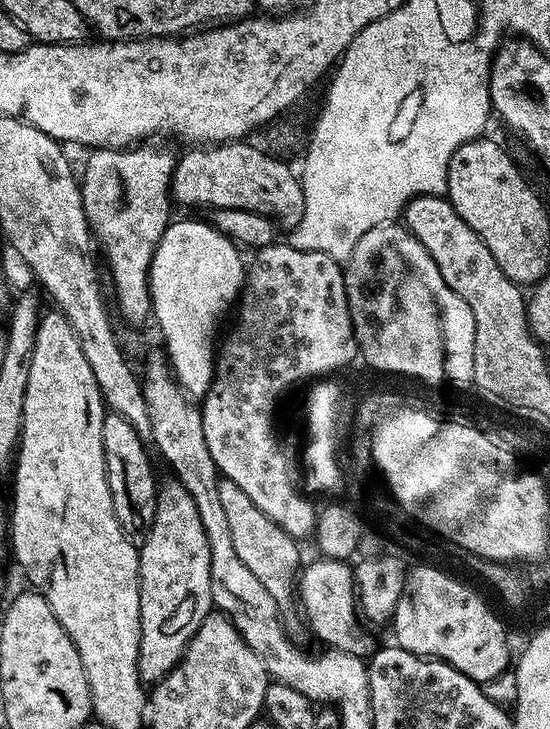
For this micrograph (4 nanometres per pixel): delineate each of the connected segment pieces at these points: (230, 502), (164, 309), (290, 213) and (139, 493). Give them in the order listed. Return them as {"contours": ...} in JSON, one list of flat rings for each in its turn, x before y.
{"contours":[[[221,479,218,486,218,495,222,498,222,507,226,513,226,519,230,525,230,534,234,541,234,550,238,553,238,558,242,558,245,566,270,590,270,598,280,607,281,613,288,614,294,608,294,589,298,584,298,577,302,567,300,560,300,548,297,537,286,534,278,522,274,522,258,510,246,496,243,490,238,490,234,482]],[[180,220,169,223,168,229,162,234,162,238,156,247,156,253,152,259,152,265,148,271,148,285,150,286,150,294,152,295,152,316,154,324,160,327,160,336,164,339,162,345,163,351,166,353,166,359,172,369,172,375,179,382,180,387,188,393,192,398,203,398,208,393,208,388,212,384,212,373,216,371,216,361,214,353,218,348,218,336,216,340,216,331,220,328,220,319,228,312,228,307,235,305,239,301,241,292,244,291,244,278,246,275,246,260,243,260,241,249,235,244,229,236,222,234,218,229,212,227,211,223,200,220]],[[229,142,227,144,209,144,207,146,192,146,187,149,185,156,181,155,176,161,176,169,172,175,172,199,177,205,189,204,192,208,204,208,211,210,214,208,233,208,234,210,250,210,254,214,262,214,269,216,272,221,278,222,279,227,284,230,291,230,300,225,304,217,304,195,302,194,302,186,300,185,299,175,288,164,283,164,283,159,277,158,275,155,263,152,260,148,255,148,249,142]],[[115,414,104,417,102,426,102,442,104,443,104,461,110,494,114,502,114,514,118,522,129,534,147,533,148,527,154,522,156,513,156,493,158,483,152,473,152,460,148,457,146,441,126,422,126,418]]]}

